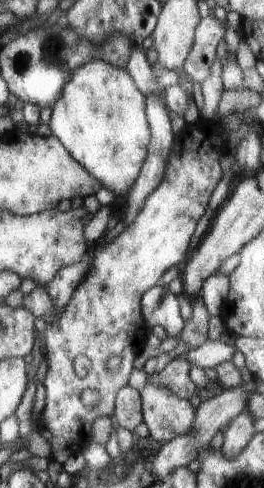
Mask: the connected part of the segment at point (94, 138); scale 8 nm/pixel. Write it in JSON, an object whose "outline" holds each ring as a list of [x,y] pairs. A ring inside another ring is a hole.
{"outline":[[[92,59],[86,66],[80,67],[64,89],[63,98],[56,104],[50,125],[54,135],[63,140],[72,156],[114,192],[117,202],[120,202],[138,178],[151,141],[145,96],[136,87],[128,71],[106,59]]]}

